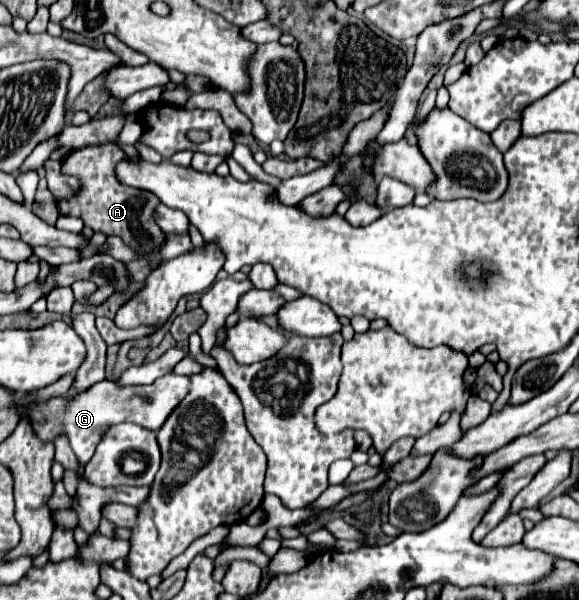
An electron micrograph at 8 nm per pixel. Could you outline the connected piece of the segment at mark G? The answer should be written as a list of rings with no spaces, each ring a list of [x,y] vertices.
[[[175,373],[161,377],[153,385],[137,385],[137,387],[117,387],[113,381],[105,379],[87,389],[85,393],[77,395],[73,401],[57,397],[41,403],[31,403],[23,407],[23,413],[31,413],[35,433],[43,441],[53,441],[55,435],[67,433],[79,465],[87,465],[87,461],[95,453],[95,447],[99,445],[103,431],[109,429],[113,423],[129,421],[145,429],[157,431],[163,425],[163,421],[167,421],[167,417],[175,411],[179,401],[187,397],[187,393],[189,393],[189,377],[181,377]]]

